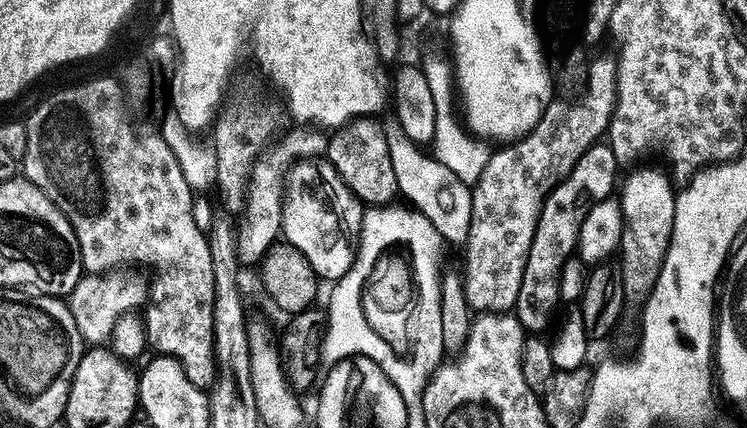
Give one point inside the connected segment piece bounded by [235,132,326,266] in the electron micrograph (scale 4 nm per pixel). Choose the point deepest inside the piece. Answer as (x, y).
(260, 227)

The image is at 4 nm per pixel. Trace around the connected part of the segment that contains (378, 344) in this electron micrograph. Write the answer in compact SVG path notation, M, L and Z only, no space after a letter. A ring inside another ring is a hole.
M368 206L364 208L364 217L360 223L360 242L356 250L356 257L346 270L346 274L341 280L335 281L331 285L332 297L328 300L326 307L326 327L319 341L320 360L325 365L331 366L339 360L345 360L347 356L365 356L370 358L394 382L398 394L402 394L402 402L408 400L424 400L424 391L432 378L433 372L440 367L445 359L446 353L442 346L442 306L440 297L442 295L442 279L440 280L440 255L446 249L446 243L440 236L438 230L427 220L427 218L412 206L406 208L396 208L397 206ZM408 224L418 224L418 240L408 240ZM398 244L404 246L404 252L410 258L406 264L406 258L396 258L396 256L378 256L384 252L384 248ZM388 260L400 260L406 276L408 276L408 296L402 304L402 290L396 290L394 286L388 288L386 300L376 298L376 286L380 280L374 276L384 276L384 274L372 274L372 272L384 272L388 266Z

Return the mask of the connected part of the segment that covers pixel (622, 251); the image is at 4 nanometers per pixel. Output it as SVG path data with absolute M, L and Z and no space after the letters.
M642 169L629 171L632 173L625 180L623 177L622 187L619 189L621 192L618 192L620 209L624 215L624 229L618 249L618 267L624 291L624 311L628 314L639 313L650 298L660 277L674 230L677 189L673 181L665 173L664 177L656 170Z

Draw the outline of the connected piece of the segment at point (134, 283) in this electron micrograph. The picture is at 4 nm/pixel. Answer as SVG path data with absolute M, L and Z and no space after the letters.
M113 270L110 272L93 272L81 276L78 286L74 286L74 290L66 298L68 309L74 314L74 320L78 326L78 330L82 334L85 342L92 346L104 346L112 339L112 331L114 330L114 322L119 316L123 316L125 312L131 312L139 309L139 304L149 299L150 296L150 280L143 276L140 270Z

